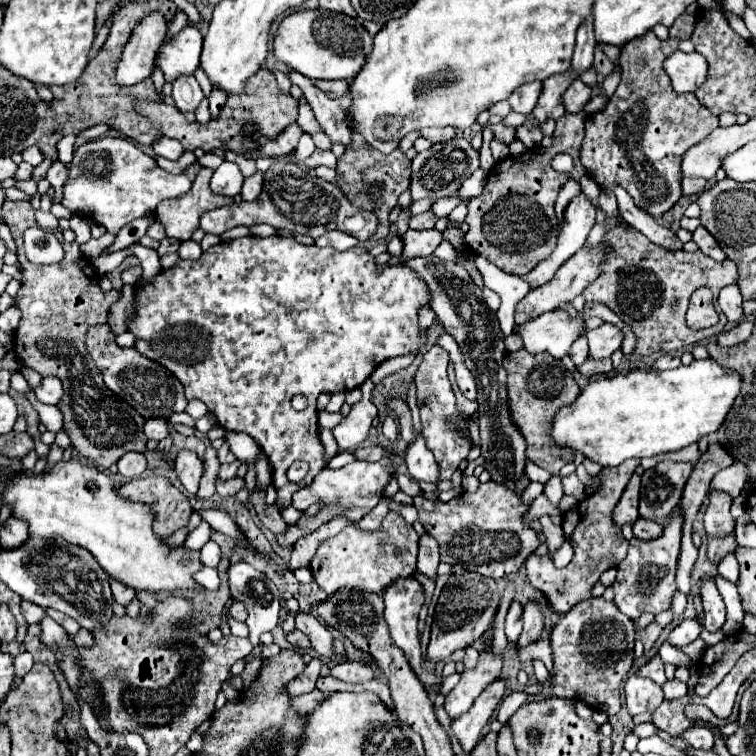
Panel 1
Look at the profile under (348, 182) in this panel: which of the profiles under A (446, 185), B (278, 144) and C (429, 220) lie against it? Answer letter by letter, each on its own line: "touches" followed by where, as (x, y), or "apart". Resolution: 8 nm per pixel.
A: touches (410, 174)
B: apart
C: apart

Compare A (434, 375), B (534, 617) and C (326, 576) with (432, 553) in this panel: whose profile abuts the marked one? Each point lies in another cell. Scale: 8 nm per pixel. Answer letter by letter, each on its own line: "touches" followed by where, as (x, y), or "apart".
A: apart
B: apart
C: touches (417, 552)

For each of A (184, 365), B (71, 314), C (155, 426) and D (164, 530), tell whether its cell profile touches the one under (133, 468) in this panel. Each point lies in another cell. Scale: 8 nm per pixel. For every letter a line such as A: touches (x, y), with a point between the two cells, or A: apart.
A: apart
B: touches (128, 452)
C: apart
D: touches (137, 477)

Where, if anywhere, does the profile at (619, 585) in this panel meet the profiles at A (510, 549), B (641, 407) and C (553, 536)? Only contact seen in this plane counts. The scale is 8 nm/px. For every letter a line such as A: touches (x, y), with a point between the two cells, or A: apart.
A: apart
B: apart
C: apart

